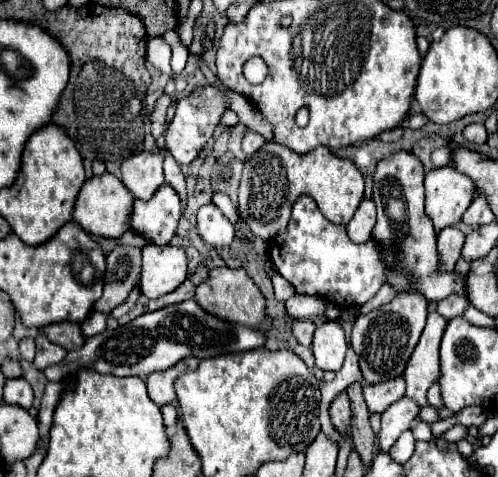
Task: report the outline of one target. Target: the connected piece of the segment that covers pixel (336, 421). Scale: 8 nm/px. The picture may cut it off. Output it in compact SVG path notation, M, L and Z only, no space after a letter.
M340 392L332 406L330 406L330 418L332 418L332 424L336 426L336 430L344 432L348 426L350 426L350 400L344 392Z

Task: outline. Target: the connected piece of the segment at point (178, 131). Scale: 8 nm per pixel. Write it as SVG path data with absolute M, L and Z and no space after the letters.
M212 86L194 88L188 96L178 100L176 114L166 130L166 152L170 152L180 166L188 166L198 156L202 146L208 142L208 138L212 136L224 110L226 110L224 100Z

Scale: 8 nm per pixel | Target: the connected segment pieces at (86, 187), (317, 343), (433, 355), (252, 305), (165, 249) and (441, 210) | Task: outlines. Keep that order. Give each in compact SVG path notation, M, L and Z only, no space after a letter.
M108 172L102 176L92 176L82 184L82 188L76 196L72 220L78 222L90 234L106 236L106 238L120 238L130 228L128 218L132 212L132 202L134 202L132 192L116 176L112 176Z
M328 320L316 328L312 340L312 352L318 368L338 372L342 368L346 350L348 350L348 342L344 338L344 330L340 322Z
M428 314L426 328L420 336L420 342L416 344L406 370L404 370L404 380L406 380L406 396L416 400L420 408L428 406L426 400L426 390L430 388L432 382L438 382L440 378L440 362L438 362L438 346L442 332L446 328L446 320L438 314Z
M228 266L214 268L210 272L210 278L200 286L196 286L196 302L212 316L248 328L260 328L262 322L266 320L266 298L262 296L260 288L254 284L254 280L246 274L244 268L236 268L236 270Z
M146 244L142 248L140 292L146 298L160 298L176 290L188 274L186 254L178 246Z
M452 166L436 168L426 174L426 216L434 224L434 232L456 226L474 200L474 182Z

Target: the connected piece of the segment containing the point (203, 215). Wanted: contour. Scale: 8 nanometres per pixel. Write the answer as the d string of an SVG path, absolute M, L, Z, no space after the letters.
M214 204L198 210L198 234L210 248L228 248L234 242L234 226Z

